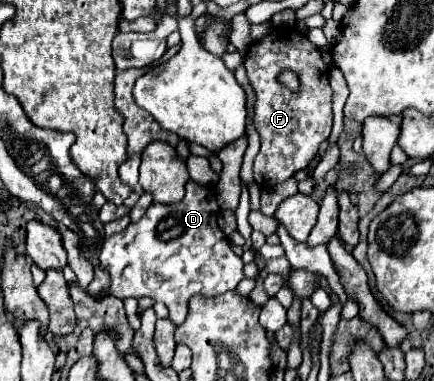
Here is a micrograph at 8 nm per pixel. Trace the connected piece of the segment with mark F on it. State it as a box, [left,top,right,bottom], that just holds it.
[244,27,332,189]

